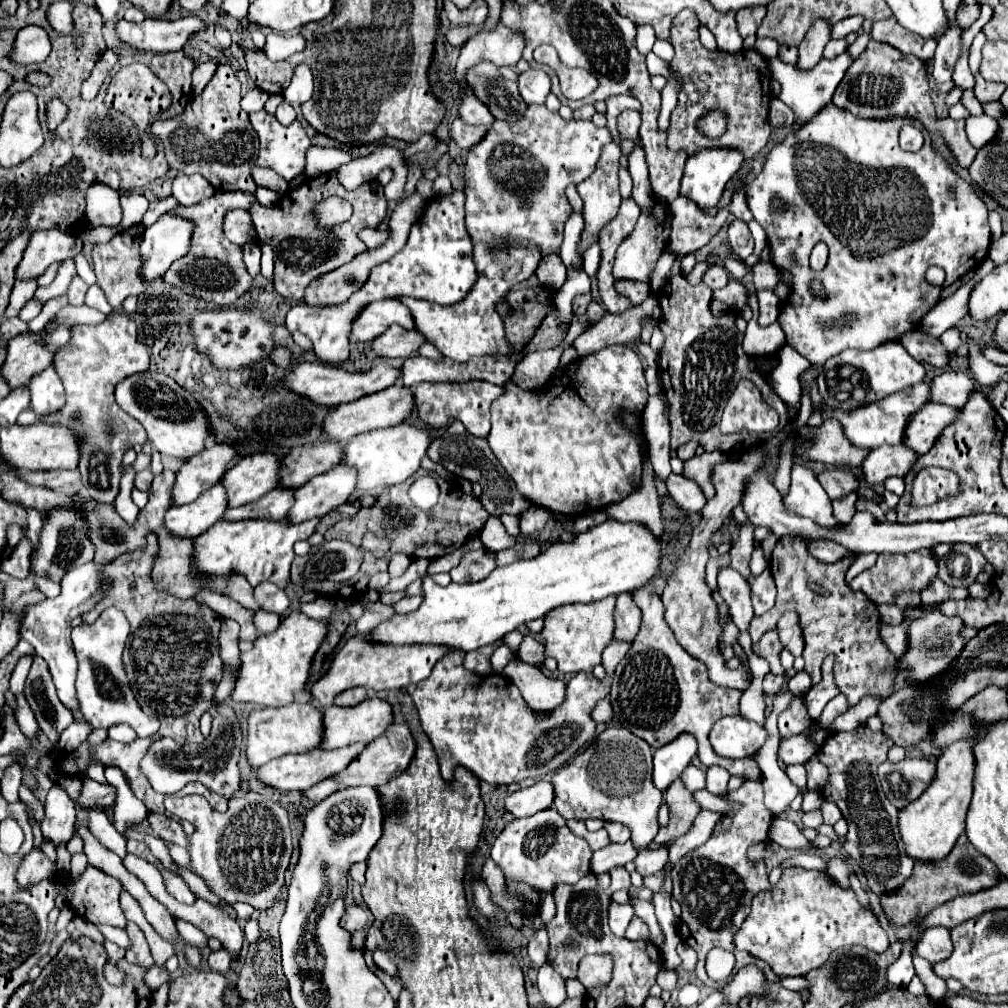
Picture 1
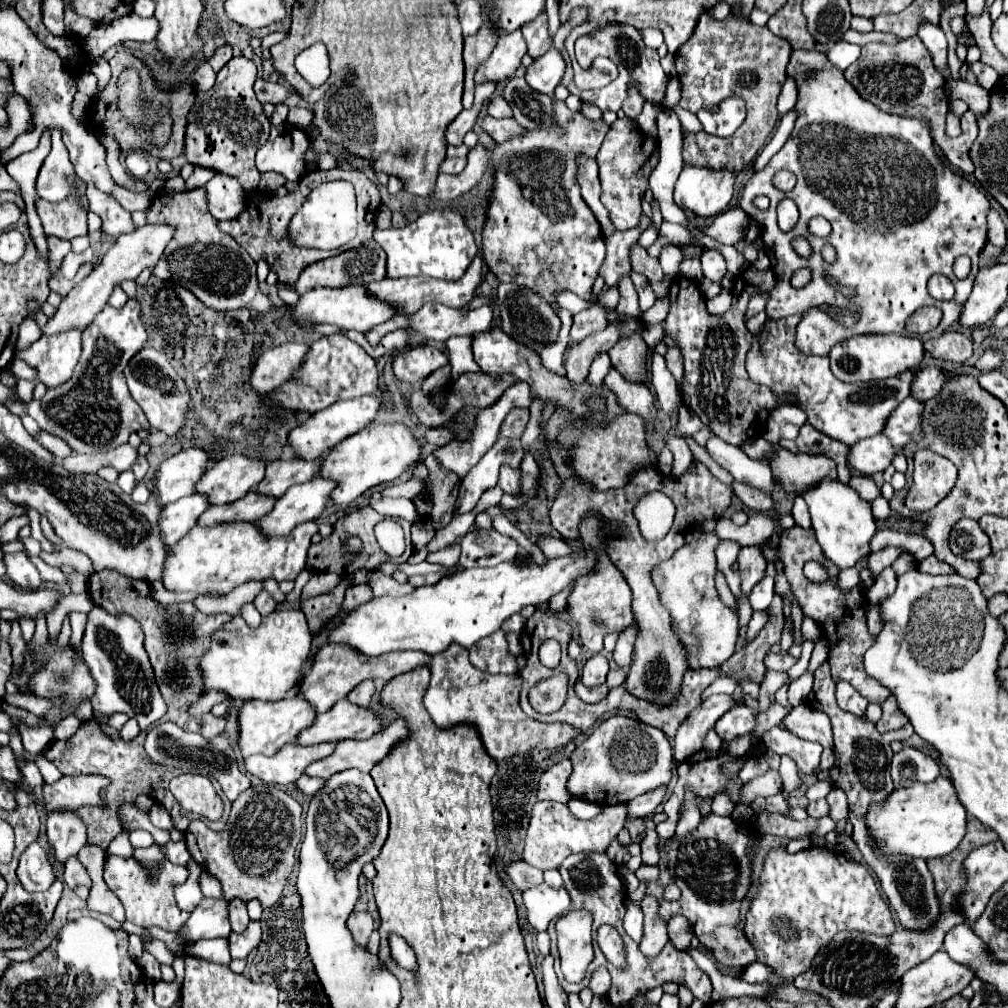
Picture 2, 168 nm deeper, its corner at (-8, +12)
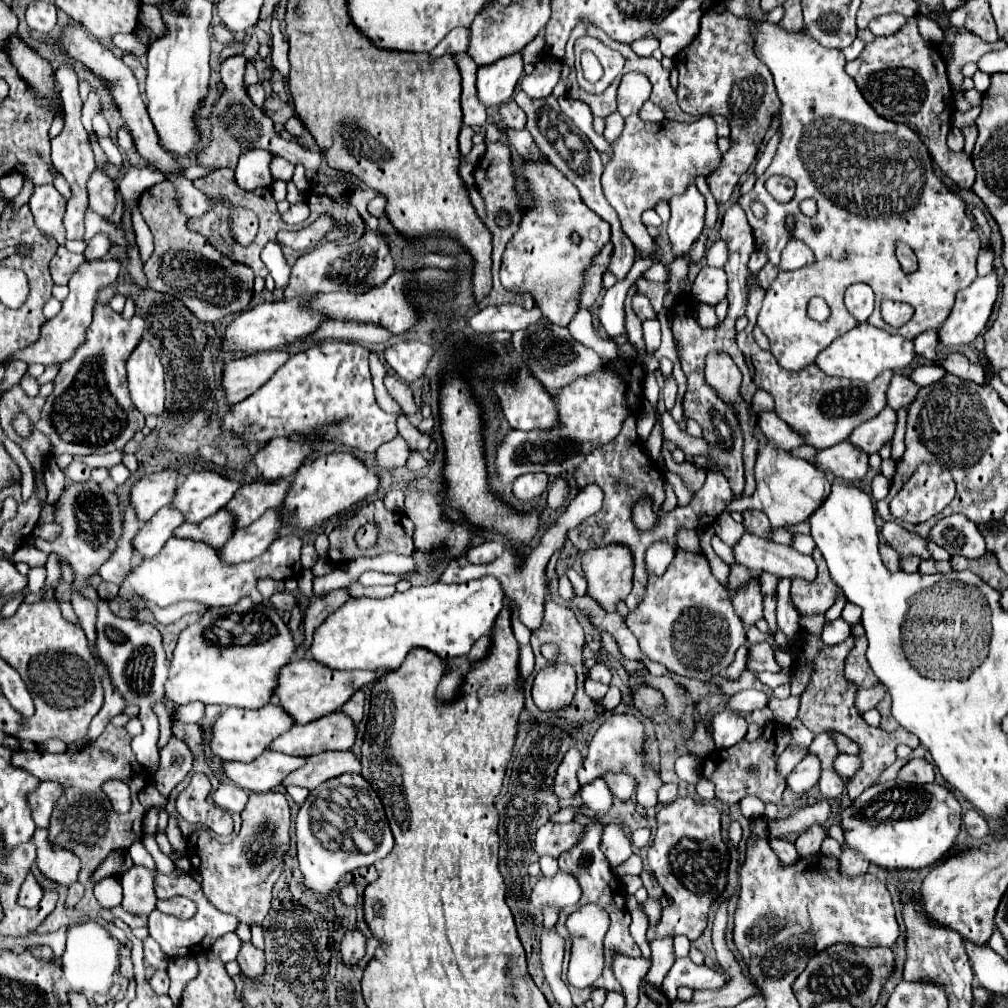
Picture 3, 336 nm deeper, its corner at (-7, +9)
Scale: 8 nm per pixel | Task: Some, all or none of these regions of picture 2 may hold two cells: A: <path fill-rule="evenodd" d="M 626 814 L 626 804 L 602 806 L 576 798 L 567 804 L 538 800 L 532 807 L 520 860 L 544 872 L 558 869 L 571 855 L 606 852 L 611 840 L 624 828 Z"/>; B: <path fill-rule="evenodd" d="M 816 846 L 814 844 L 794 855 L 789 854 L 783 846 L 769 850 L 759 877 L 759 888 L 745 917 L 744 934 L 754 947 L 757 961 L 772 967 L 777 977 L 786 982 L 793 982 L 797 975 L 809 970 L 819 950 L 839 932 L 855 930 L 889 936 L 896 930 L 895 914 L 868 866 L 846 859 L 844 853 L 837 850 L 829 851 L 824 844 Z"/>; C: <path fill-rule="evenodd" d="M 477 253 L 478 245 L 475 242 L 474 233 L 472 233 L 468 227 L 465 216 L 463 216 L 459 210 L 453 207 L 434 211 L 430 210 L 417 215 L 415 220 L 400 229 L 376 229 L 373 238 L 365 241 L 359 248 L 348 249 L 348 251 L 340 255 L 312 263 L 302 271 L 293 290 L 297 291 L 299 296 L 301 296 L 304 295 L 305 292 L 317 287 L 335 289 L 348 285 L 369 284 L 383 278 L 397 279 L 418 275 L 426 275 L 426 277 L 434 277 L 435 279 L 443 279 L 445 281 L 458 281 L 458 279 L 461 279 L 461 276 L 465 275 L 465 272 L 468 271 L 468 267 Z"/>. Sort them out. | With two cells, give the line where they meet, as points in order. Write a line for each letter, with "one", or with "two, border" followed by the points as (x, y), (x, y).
A: two, border (567, 804), (567, 807), (577, 817), (583, 819), (594, 816), (603, 806)
B: one
C: two, border (372, 239), (385, 253), (386, 277)

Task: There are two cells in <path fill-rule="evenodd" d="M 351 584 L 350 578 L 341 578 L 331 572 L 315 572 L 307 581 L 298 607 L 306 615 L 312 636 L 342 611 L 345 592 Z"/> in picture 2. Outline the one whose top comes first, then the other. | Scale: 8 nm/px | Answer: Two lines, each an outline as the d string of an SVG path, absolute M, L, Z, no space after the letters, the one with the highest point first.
M315 572L301 591L300 601L311 599L319 594L329 593L337 587L342 578L331 572Z
M342 578L337 587L329 593L299 601L298 607L306 615L312 636L317 635L329 621L342 611L345 592L351 584L350 578Z

